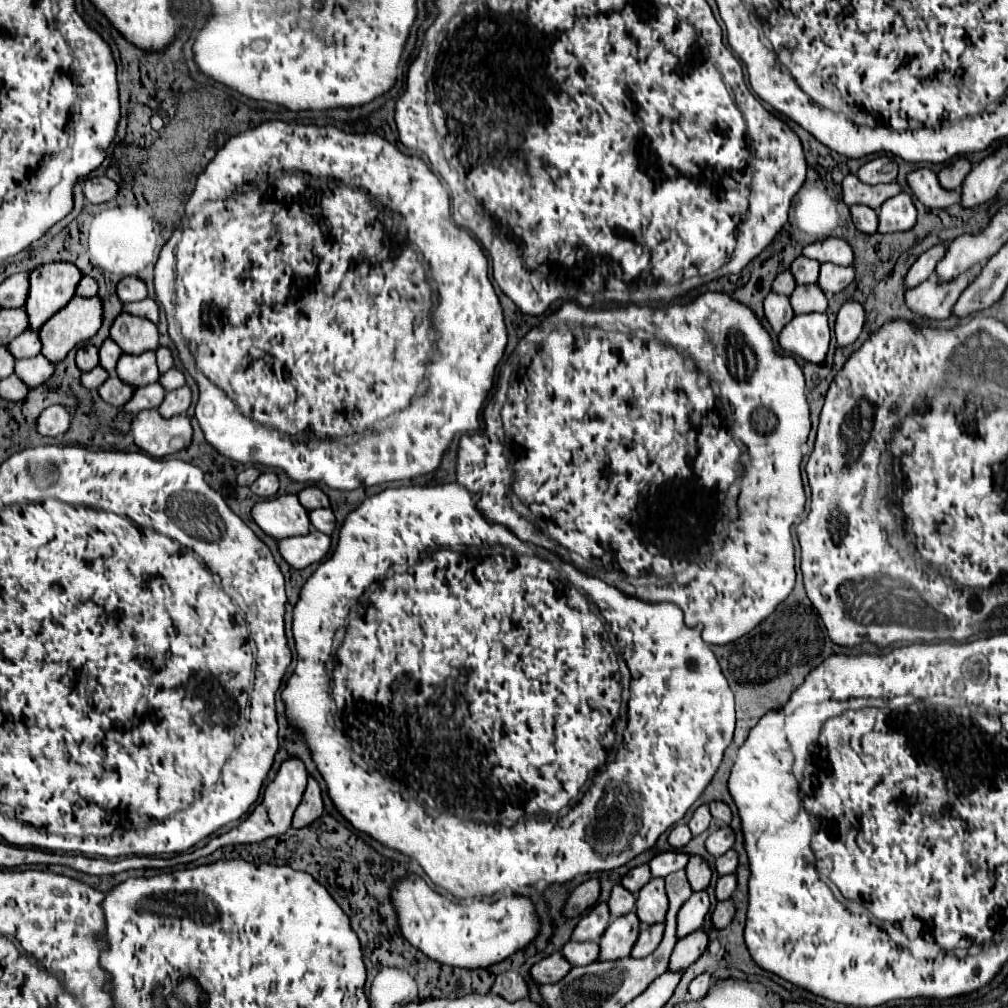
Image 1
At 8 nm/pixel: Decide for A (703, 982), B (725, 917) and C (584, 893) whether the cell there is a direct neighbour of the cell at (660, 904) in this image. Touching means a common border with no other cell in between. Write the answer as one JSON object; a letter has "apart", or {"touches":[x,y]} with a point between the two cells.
{"A":"apart","B":"apart","C":"apart"}

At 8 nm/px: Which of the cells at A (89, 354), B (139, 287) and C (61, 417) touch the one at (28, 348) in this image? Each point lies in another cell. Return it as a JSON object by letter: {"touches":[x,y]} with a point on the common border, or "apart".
{"A":"apart","B":"apart","C":"apart"}

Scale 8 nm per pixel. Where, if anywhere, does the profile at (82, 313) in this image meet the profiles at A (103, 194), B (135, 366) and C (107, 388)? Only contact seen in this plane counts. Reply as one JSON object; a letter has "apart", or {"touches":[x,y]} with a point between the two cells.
{"A":"apart","B":"apart","C":"apart"}

